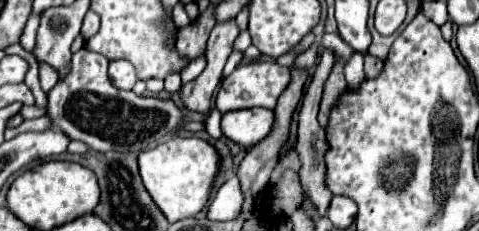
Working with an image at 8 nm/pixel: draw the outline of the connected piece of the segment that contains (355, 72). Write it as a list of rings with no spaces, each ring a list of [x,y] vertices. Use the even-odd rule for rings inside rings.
[[[353,52],[353,56],[349,58],[349,62],[345,66],[345,78],[347,78],[349,88],[359,88],[359,84],[365,80],[363,54],[361,52]]]

